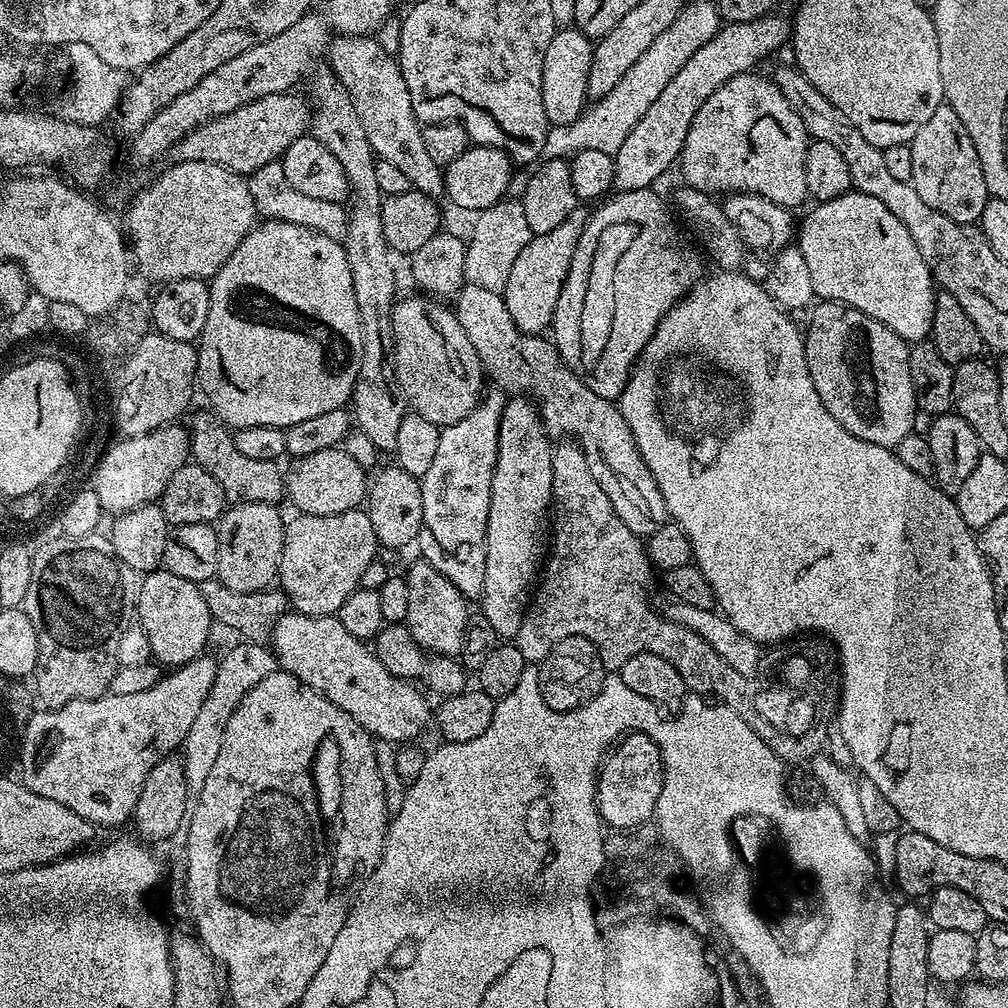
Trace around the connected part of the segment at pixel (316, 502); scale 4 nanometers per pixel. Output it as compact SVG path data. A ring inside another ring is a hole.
M343 447L318 450L318 454L296 460L293 465L292 473L289 471L286 476L286 500L296 507L297 513L306 516L329 516L357 511L365 503L370 485L366 469Z

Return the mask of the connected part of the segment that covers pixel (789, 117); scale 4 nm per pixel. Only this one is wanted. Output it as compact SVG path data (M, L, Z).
M759 71L743 72L730 78L694 114L690 130L680 151L678 169L684 175L683 183L709 194L731 194L743 192L770 198L778 206L796 210L803 200L809 199L806 190L806 150L810 143L808 131L804 128L802 118L790 106L786 94L776 84L775 79L759 76Z

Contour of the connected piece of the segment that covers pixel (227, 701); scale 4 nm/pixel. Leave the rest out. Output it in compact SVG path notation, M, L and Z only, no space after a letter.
M236 643L240 644L234 645L224 657L219 657L216 665L216 681L212 683L210 694L206 702L202 702L202 710L198 710L190 726L190 734L186 734L182 745L182 759L188 787L185 821L194 818L194 806L198 806L198 794L202 794L202 786L206 783L206 777L210 775L210 770L214 767L215 760L218 759L218 746L226 730L226 722L230 714L234 714L238 702L242 702L242 698L246 698L246 694L250 694L250 690L254 690L254 686L258 686L262 678L278 670L276 654L268 644Z

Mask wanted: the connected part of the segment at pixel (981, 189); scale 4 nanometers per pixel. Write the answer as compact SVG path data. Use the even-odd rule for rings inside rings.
M942 103L934 115L922 125L922 130L914 134L910 142L914 154L914 174L911 184L918 190L918 198L926 202L938 214L954 218L959 224L976 224L982 214L982 206L990 199L986 186L986 174L982 174L982 162L974 142L962 126L962 118L949 104Z

